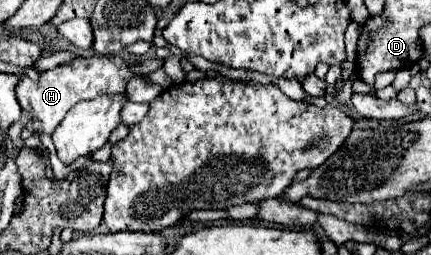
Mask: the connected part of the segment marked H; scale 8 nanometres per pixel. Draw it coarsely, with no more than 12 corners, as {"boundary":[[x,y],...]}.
{"boundary":[[118,56],[74,58],[20,76],[28,130],[52,134],[66,112],[124,94],[134,72]]}

